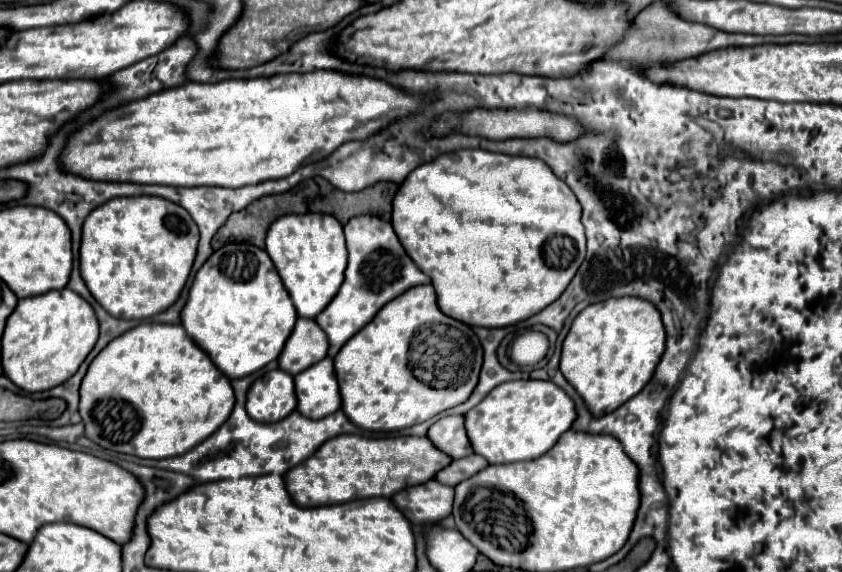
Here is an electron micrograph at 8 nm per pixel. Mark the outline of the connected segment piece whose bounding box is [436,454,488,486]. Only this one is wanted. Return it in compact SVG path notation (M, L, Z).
M472 454L472 456L466 456L466 458L460 458L460 460L454 460L450 466L442 468L438 474L436 474L436 480L446 484L446 486L456 486L460 484L462 480L474 476L476 472L484 470L488 466L488 460L484 460L484 456L478 456L478 454Z

